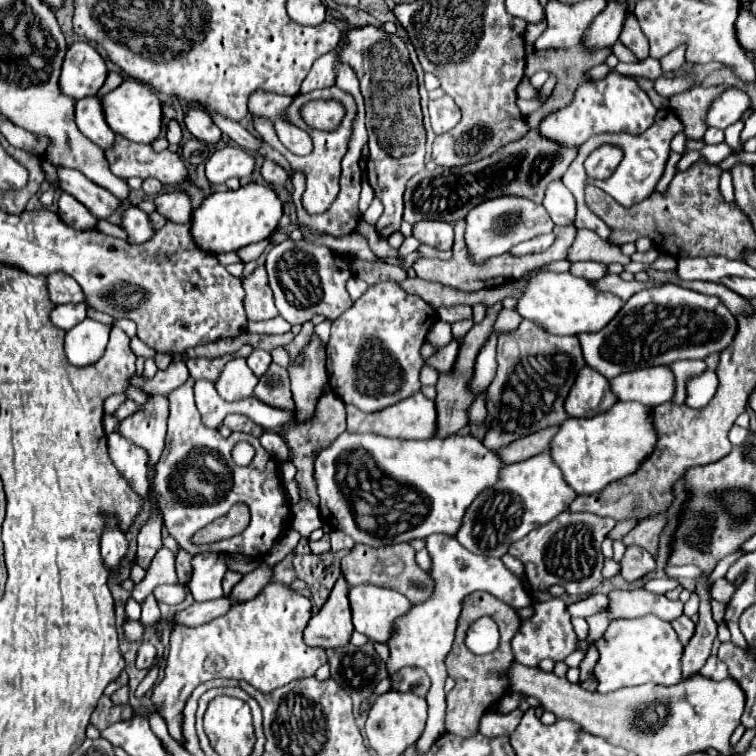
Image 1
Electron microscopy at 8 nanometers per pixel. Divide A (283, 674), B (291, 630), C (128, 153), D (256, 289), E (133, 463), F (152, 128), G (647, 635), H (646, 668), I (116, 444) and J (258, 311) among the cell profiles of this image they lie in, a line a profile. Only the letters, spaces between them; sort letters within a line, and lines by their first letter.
A B
C
D J
E I
F
G H

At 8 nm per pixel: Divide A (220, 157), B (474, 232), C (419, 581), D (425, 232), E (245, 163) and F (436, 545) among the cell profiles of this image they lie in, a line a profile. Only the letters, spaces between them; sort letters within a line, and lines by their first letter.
A E
B
C
D
F

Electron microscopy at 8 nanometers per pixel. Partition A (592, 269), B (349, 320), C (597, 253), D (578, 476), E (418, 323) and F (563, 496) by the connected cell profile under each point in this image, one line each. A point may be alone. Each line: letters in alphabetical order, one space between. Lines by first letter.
A
B E
C
D
F

